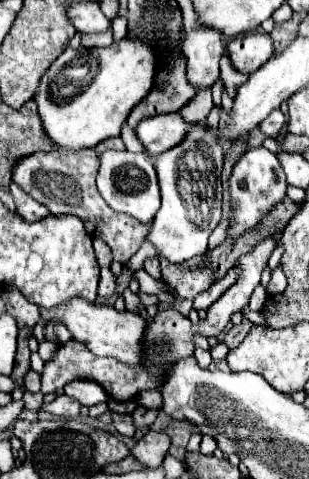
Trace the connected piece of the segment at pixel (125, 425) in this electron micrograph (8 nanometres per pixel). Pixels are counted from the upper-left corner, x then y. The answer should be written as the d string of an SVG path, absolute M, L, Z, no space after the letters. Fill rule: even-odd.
M114 414L114 428L124 436L134 436L136 432L130 414Z

